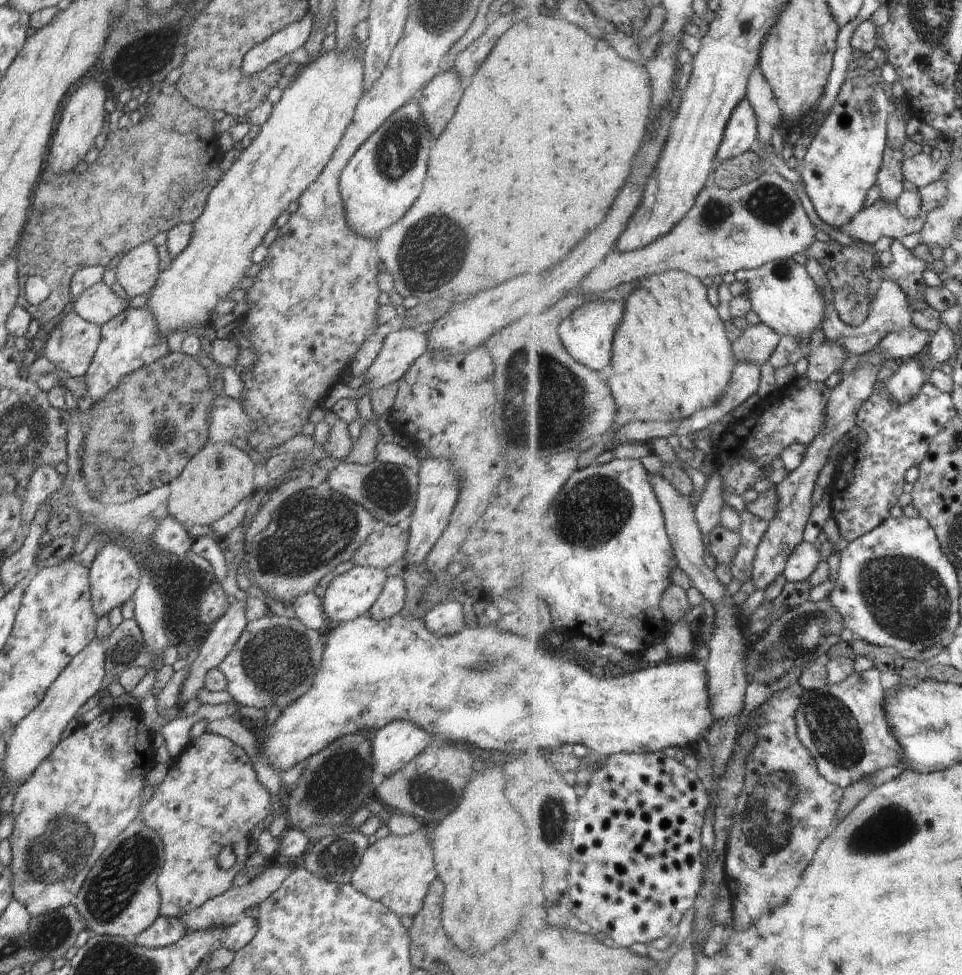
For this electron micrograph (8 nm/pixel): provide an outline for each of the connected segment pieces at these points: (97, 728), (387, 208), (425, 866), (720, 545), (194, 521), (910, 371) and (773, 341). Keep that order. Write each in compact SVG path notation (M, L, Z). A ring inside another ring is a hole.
M112 706L108 710L102 710L101 713L91 720L89 723L80 723L80 725L73 730L69 737L61 739L58 746L54 748L51 756L44 760L40 766L32 773L30 779L25 779L16 791L13 804L11 807L12 820L14 820L14 828L9 835L8 842L12 849L12 861L10 864L12 872L12 892L13 899L20 902L26 912L30 914L31 918L35 916L42 916L47 912L58 910L66 905L72 905L73 899L78 894L90 868L96 864L96 860L102 856L103 852L108 848L109 844L124 832L124 828L128 828L128 824L138 817L138 806L144 794L144 786L146 786L146 775L153 767L153 756L155 750L151 747L152 738L149 728L144 722L144 715L141 709L130 708L130 706Z
M412 100L392 114L351 156L340 175L339 187L346 210L346 224L356 236L376 241L390 224L402 220L422 194L428 154L434 142L432 134L426 130L419 101Z
M424 827L408 836L389 835L386 838L378 839L373 844L370 844L366 849L364 856L358 864L358 868L352 872L350 884L354 890L361 892L364 896L368 896L372 900L377 900L389 908L399 918L404 916L416 916L424 904L426 894L428 894L429 886L432 880L436 878L436 868L434 868L434 856L432 856L433 846L430 846L427 831L429 827Z
M720 525L708 534L708 541L716 561L731 567L742 546L743 536L741 531L729 530Z
M210 442L209 445L204 445L196 453L196 456L186 464L186 468L182 470L180 476L169 482L170 498L166 504L169 515L187 529L194 525L208 526L214 524L225 514L228 514L238 503L243 502L248 495L256 496L253 478L254 462L250 459L245 446L238 442Z
M918 358L900 361L899 369L887 383L888 392L894 396L898 406L918 398L928 378L924 364Z
M766 323L752 325L740 336L738 342L733 342L733 349L737 355L737 364L740 362L754 362L766 364L780 346L783 336L775 332Z

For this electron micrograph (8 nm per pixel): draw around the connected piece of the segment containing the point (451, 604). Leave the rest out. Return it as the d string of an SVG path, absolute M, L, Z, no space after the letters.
M453 599L436 604L423 619L426 628L436 636L454 636L466 628L462 606Z

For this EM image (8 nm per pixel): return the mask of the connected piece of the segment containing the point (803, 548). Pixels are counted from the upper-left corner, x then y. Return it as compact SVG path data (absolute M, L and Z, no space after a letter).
M804 541L789 558L785 570L786 578L790 582L804 582L814 574L815 570L818 570L822 560L820 548L818 549L815 544Z

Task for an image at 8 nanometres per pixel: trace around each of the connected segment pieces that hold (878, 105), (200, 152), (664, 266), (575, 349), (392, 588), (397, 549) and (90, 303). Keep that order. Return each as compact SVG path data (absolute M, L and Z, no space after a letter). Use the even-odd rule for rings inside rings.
M876 74L850 78L843 84L832 111L828 112L826 120L811 142L801 167L805 190L815 206L814 210L826 224L844 229L844 226L848 226L856 216L865 211L870 190L877 186L889 148L888 122L892 105L893 102L886 94L882 80Z
M166 82L151 86L154 106L148 108L146 118L140 124L109 132L104 148L99 150L98 160L94 160L84 174L66 172L62 176L48 176L48 170L42 172L32 194L32 212L27 218L21 233L21 239L14 254L18 263L18 284L20 292L28 276L42 276L50 284L50 298L38 306L30 306L26 298L17 298L17 304L29 312L34 320L48 322L74 300L70 290L71 278L86 266L104 266L119 254L126 254L132 248L152 243L156 234L168 232L177 224L194 222L202 210L206 196L222 178L220 162L225 152L219 148L214 132L214 119L210 111L196 108L181 92L176 84Z
M767 171L758 180L734 189L709 183L698 197L697 206L670 234L642 250L611 252L606 260L584 279L581 286L586 292L602 294L616 286L646 280L650 276L674 269L686 271L698 278L716 278L728 272L762 268L773 261L792 259L800 252L807 253L808 248L817 241L816 234L816 224L810 220L806 208L800 203L796 186L778 172Z
M594 300L581 306L560 325L562 342L578 362L598 372L613 364L617 332L626 316L626 303L617 300Z
M390 576L386 579L382 594L367 613L374 620L390 620L393 616L404 612L406 587L404 580Z
M380 524L356 550L355 566L374 567L384 571L406 554L408 530L402 525Z
M100 281L75 299L73 310L80 318L101 327L130 307L130 301L116 296L110 286Z

